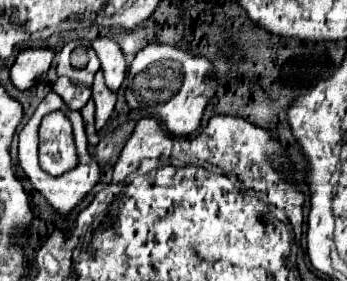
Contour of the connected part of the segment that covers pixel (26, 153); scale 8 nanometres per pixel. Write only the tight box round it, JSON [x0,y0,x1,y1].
[18,92,100,222]

